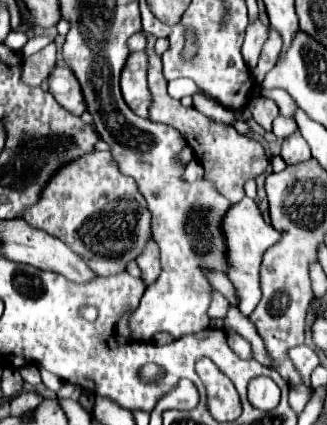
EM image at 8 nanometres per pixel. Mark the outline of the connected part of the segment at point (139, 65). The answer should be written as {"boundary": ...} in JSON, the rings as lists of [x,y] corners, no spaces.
{"boundary":[[[144,51],[128,55],[126,65],[122,69],[120,87],[122,87],[124,101],[130,109],[136,107],[138,95],[150,95],[148,83],[146,83],[146,69],[148,69],[148,61],[146,61]]]}

